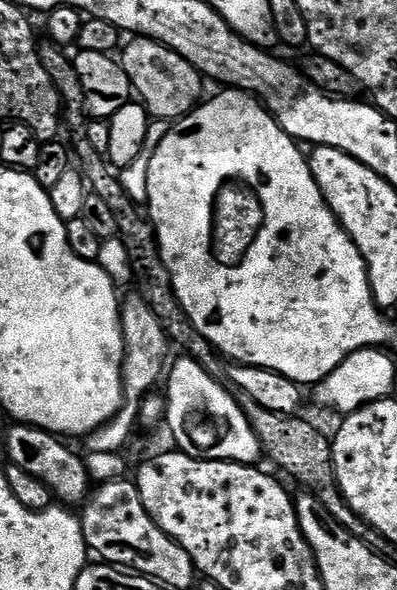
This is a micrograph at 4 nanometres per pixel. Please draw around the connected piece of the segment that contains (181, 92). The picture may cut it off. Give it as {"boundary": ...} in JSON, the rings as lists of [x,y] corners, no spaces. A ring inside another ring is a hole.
{"boundary":[[[141,37],[131,38],[129,42],[127,47],[125,44],[121,48],[120,62],[128,73],[133,94],[146,106],[151,120],[177,121],[189,115],[203,98],[203,76],[199,75],[195,67],[188,65],[188,61],[180,57],[180,53],[168,49],[163,43]]]}

